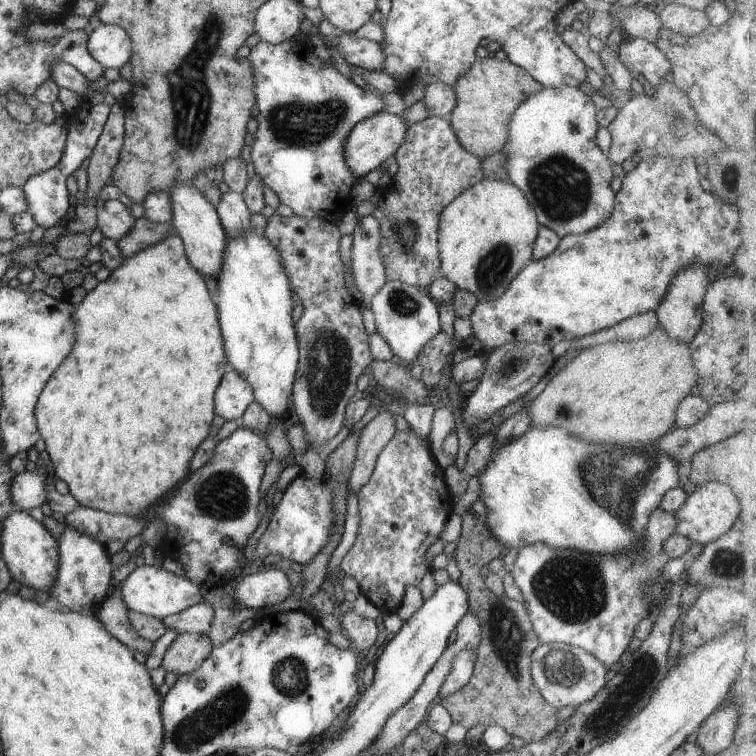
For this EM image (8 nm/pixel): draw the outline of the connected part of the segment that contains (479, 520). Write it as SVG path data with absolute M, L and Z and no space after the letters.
M468 510L459 518L461 519L461 536L457 538L454 551L455 560L457 560L457 566L461 572L458 582L467 594L468 610L477 616L477 620L481 624L480 642L476 647L476 658L471 678L457 692L436 701L447 710L452 722L461 724L466 730L476 724L484 724L485 727L498 725L511 737L519 737L523 743L540 740L557 725L557 708L553 708L553 704L547 704L543 700L531 679L530 657L533 650L540 644L538 637L533 631L531 620L528 618L524 606L519 602L509 600L506 596L495 596L484 586L483 579L479 576L481 567L487 565L492 559L500 558L505 549L489 534L482 516L475 515Z

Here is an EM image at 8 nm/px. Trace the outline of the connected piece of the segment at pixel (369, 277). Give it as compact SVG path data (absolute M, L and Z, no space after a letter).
M371 215L363 216L351 235L350 268L357 290L366 300L373 296L383 284L385 274L379 258L379 224Z

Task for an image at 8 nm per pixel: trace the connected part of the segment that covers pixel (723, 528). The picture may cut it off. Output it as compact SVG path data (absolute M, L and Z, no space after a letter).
M710 481L688 494L679 510L674 513L675 532L691 543L704 546L722 536L739 517L739 498L725 485Z

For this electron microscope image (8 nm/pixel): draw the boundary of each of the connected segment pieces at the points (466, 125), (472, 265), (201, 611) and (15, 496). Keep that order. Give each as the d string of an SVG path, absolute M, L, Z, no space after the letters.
M477 57L467 72L463 72L453 84L451 90L455 94L455 107L446 117L459 145L476 158L483 160L494 152L502 151L507 142L507 122L513 110L517 108L529 94L539 92L542 85L536 82L519 66L509 60Z
M483 178L455 196L440 213L437 247L444 278L456 288L471 292L477 301L495 300L501 296L501 292L505 292L513 276L530 260L538 226L533 208L513 184Z
M202 600L178 614L161 619L161 622L167 626L166 630L173 630L177 634L183 634L183 632L208 633L213 616L215 616L213 606Z
M41 452L37 458L38 465L33 472L24 471L21 474L13 474L9 482L9 500L14 508L28 511L32 508L40 507L45 503L45 474L43 474L43 465L46 471L50 471L47 454Z

